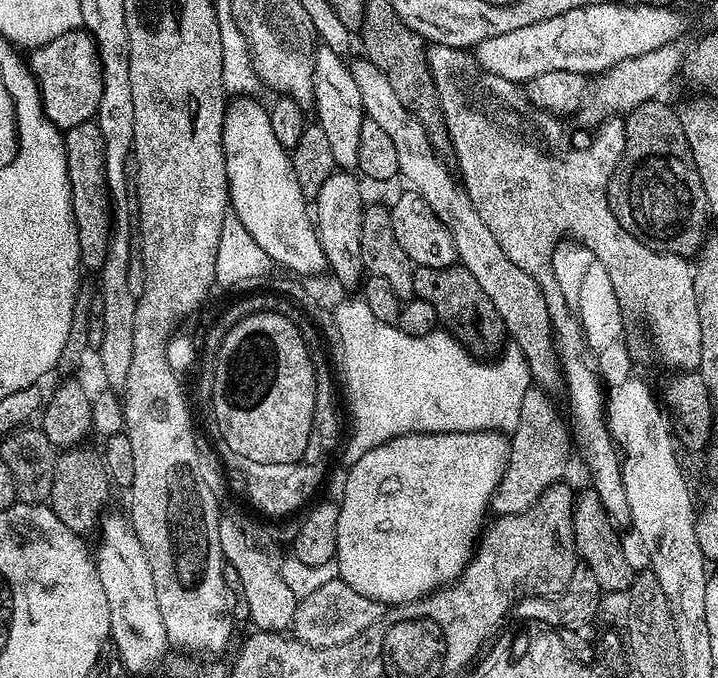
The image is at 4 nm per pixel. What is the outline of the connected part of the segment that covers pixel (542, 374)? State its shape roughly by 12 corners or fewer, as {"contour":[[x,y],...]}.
{"contour":[[367,58],[350,67],[365,117],[450,230],[535,387],[564,388],[543,290],[506,258],[463,183]]}

